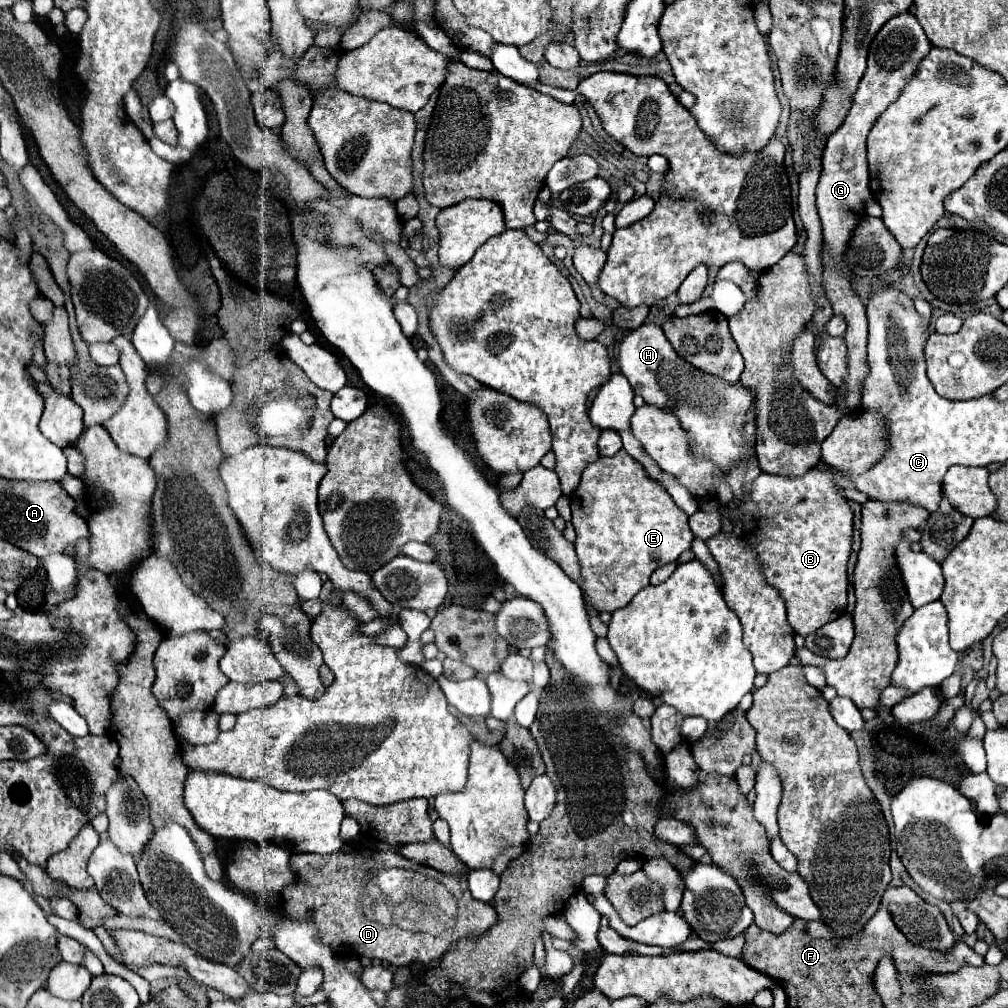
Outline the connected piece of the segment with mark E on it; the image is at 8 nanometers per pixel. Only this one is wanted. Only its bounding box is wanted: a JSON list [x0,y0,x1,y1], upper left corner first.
[570,449,694,613]

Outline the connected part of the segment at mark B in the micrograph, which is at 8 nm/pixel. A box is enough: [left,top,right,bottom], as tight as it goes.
[728,463,854,637]

